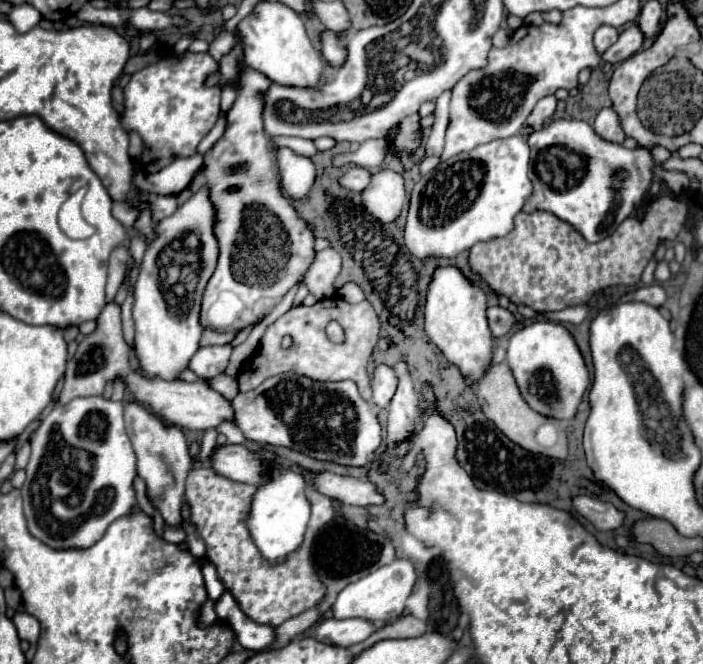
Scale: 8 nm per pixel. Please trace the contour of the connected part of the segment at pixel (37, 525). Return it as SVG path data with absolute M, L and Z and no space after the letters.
M89 396L55 406L31 440L31 458L25 468L27 478L21 488L21 496L29 534L55 550L91 548L103 538L113 520L129 516L137 506L133 488L133 480L137 476L135 466L137 458L123 424L123 402L115 402L105 396Z

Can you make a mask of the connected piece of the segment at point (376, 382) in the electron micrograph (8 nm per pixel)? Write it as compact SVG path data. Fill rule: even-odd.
M377 366L373 376L373 402L379 408L387 408L395 396L399 378L393 368L389 366Z

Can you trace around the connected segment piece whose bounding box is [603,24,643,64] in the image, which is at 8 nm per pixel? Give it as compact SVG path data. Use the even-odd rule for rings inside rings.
M633 24L633 26L629 26L629 28L625 28L625 30L619 34L617 42L603 52L603 62L619 64L619 62L627 60L629 56L633 56L641 46L643 46L643 34L641 34L641 30Z

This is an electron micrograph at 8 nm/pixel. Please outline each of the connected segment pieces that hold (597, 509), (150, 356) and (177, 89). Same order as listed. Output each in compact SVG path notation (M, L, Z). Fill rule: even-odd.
M575 496L573 508L579 516L589 520L597 530L615 530L623 524L623 512L619 512L615 506L597 502L589 496Z
M201 188L187 200L177 212L169 218L163 218L157 224L157 238L147 246L143 266L139 272L139 280L135 284L135 304L133 304L133 322L135 322L135 354L141 364L141 370L149 378L163 380L179 380L181 372L189 368L189 360L199 350L201 340L201 324L199 324L199 308L201 296L211 272L215 270L217 244L213 236L213 212L211 202L207 200L207 188Z
M175 54L135 72L125 86L125 114L121 124L135 130L143 138L143 172L157 172L175 158L193 156L197 144L215 126L219 118L221 90L205 86L205 78L217 70L217 62L209 54Z

